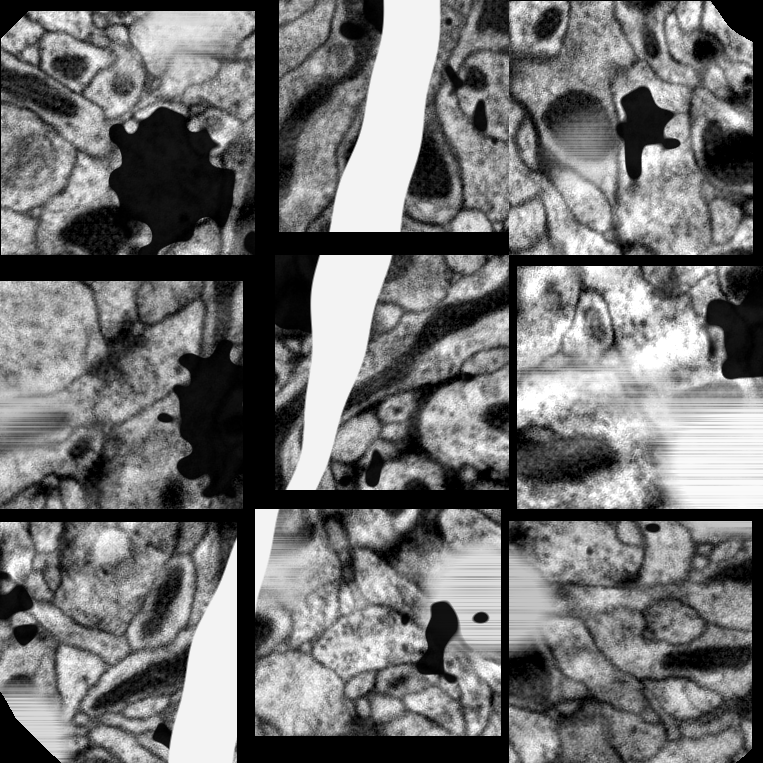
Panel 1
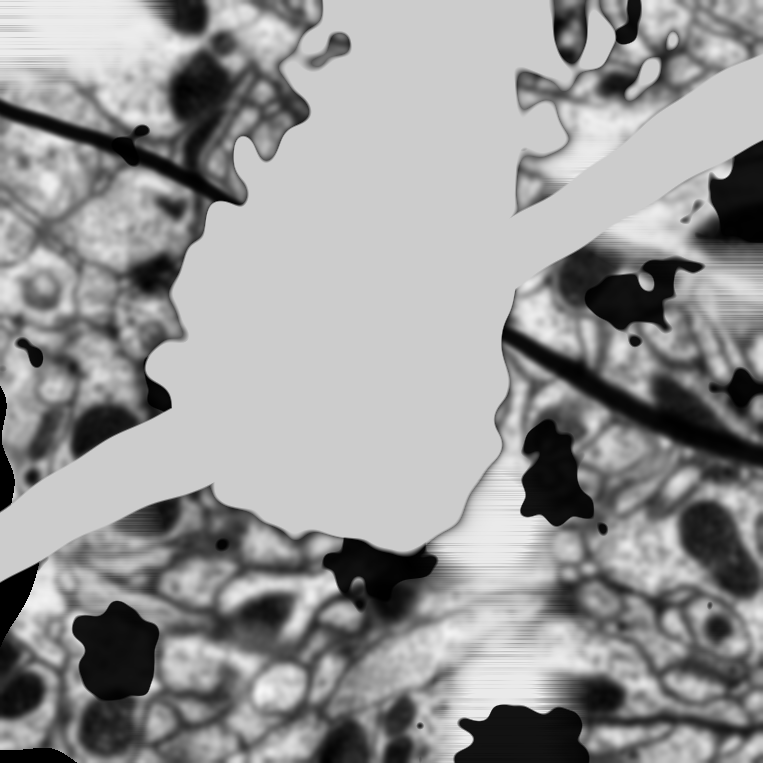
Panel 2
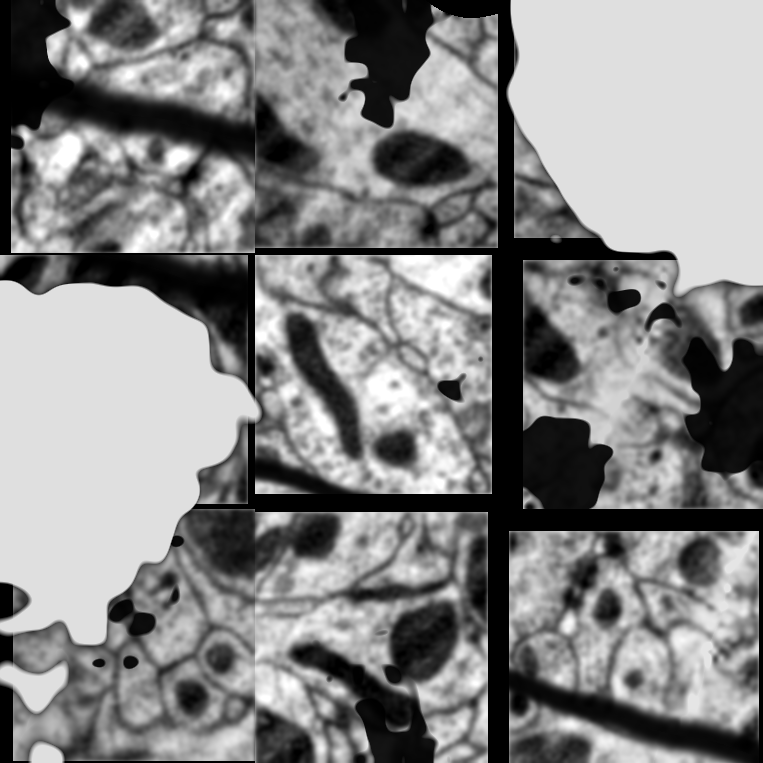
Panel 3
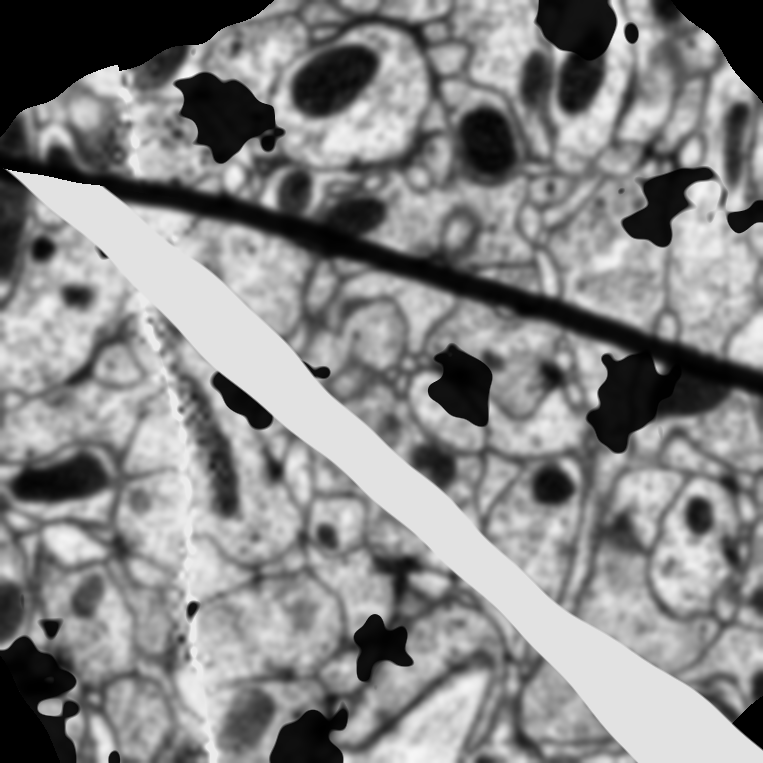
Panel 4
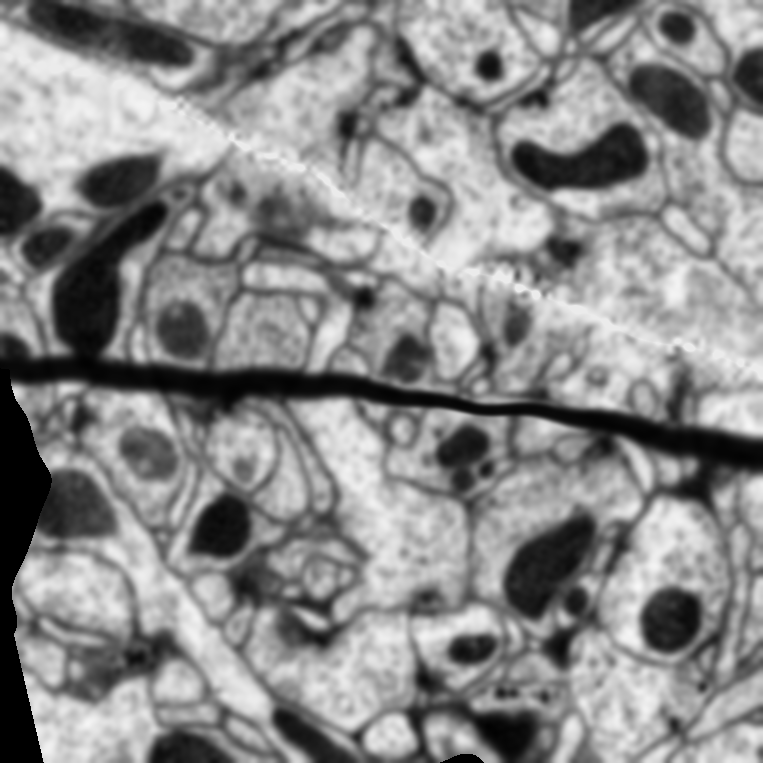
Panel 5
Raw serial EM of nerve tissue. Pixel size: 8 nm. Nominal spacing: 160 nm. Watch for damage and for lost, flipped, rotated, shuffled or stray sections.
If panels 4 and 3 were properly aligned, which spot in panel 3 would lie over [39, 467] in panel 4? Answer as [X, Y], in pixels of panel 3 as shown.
[311, 534]

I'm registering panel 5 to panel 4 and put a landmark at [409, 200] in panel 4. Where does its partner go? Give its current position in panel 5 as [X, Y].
[631, 478]

